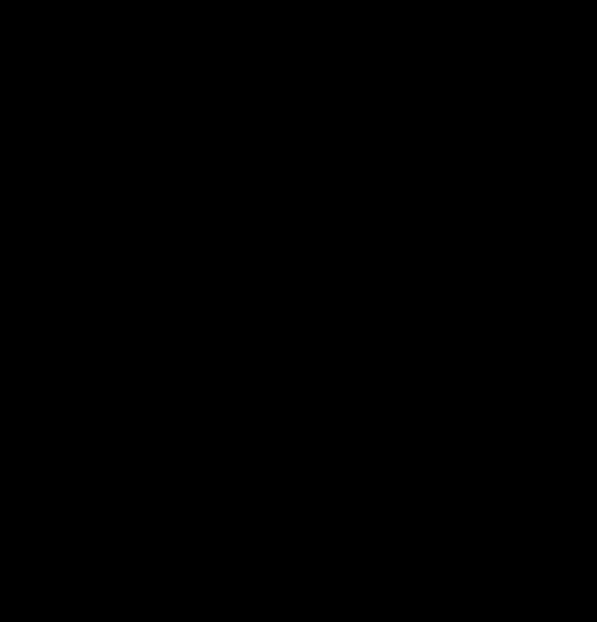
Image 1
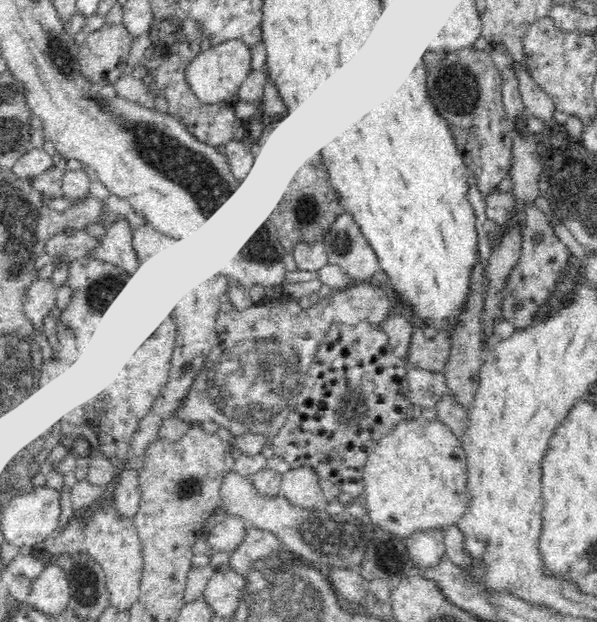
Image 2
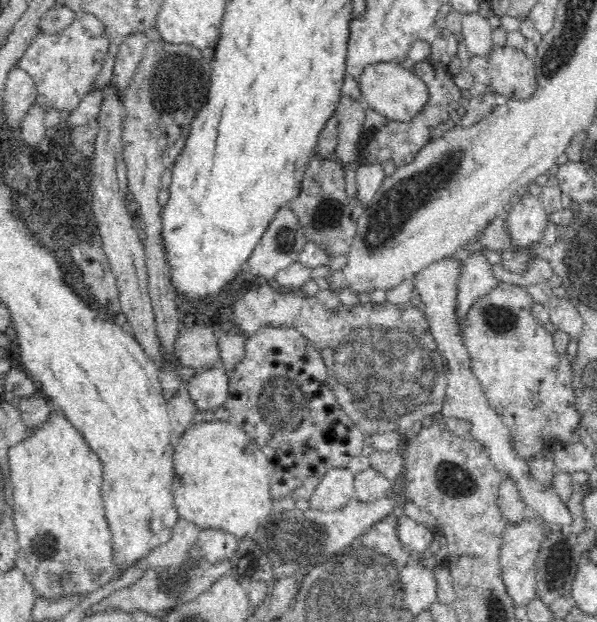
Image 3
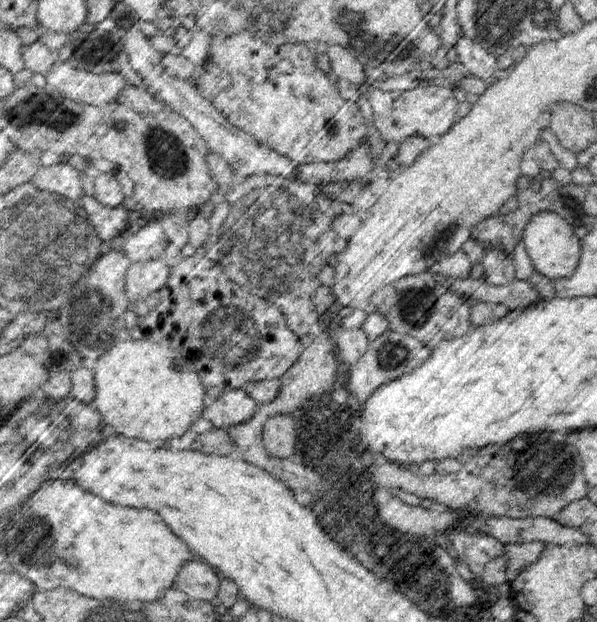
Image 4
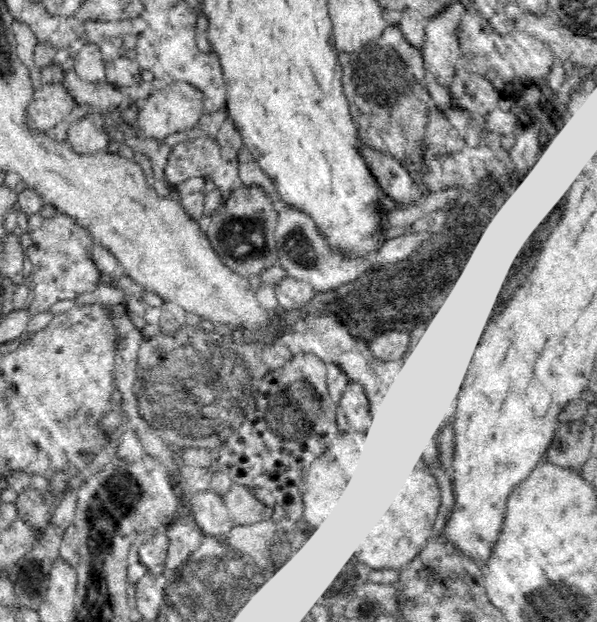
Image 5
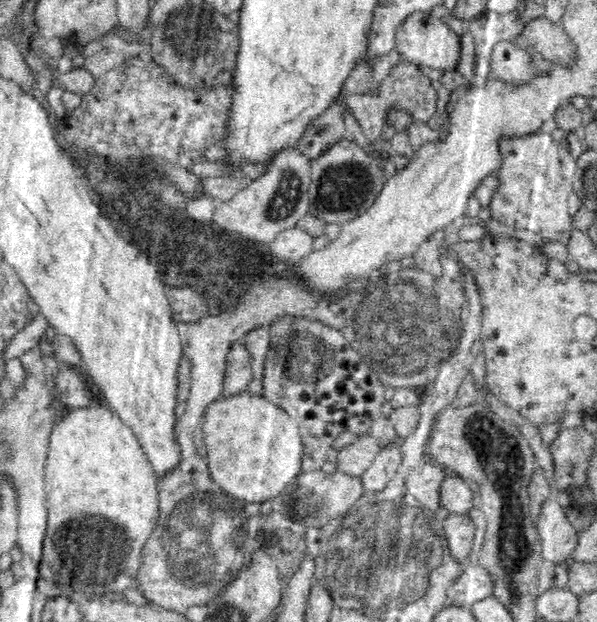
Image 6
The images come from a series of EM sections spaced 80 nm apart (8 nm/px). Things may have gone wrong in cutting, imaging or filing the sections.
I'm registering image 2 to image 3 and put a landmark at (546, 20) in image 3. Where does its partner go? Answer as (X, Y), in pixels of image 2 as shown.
(66, 10)

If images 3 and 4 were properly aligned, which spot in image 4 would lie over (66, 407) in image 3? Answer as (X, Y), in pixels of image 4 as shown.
(211, 552)

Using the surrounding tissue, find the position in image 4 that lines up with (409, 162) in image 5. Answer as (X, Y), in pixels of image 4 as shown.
(460, 484)

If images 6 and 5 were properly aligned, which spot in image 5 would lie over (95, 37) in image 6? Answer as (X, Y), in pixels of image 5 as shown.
(483, 79)

